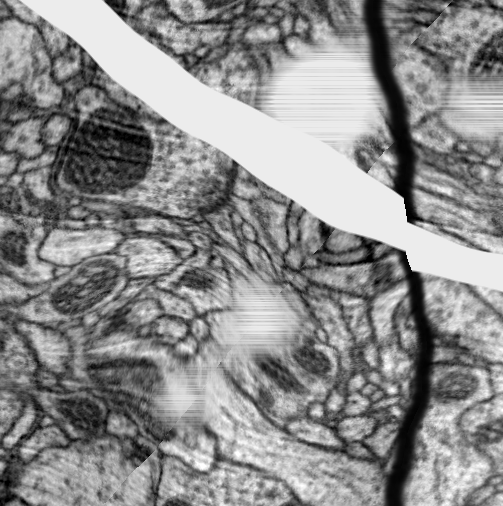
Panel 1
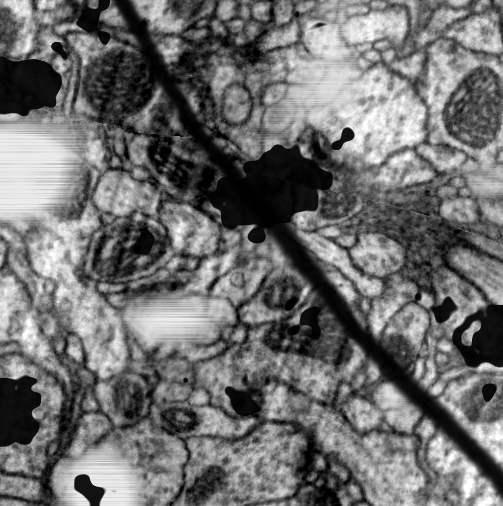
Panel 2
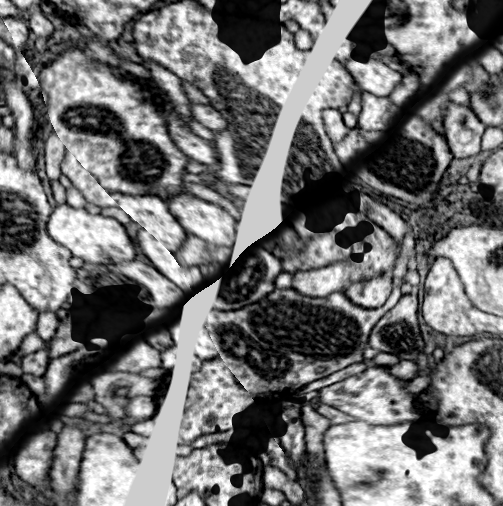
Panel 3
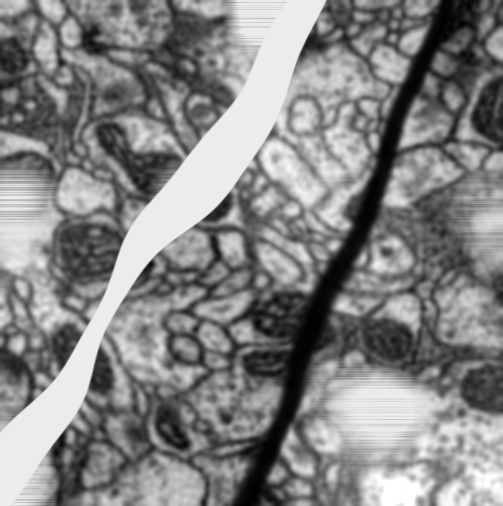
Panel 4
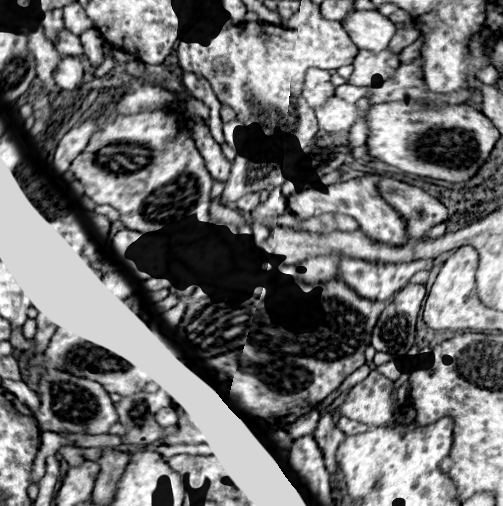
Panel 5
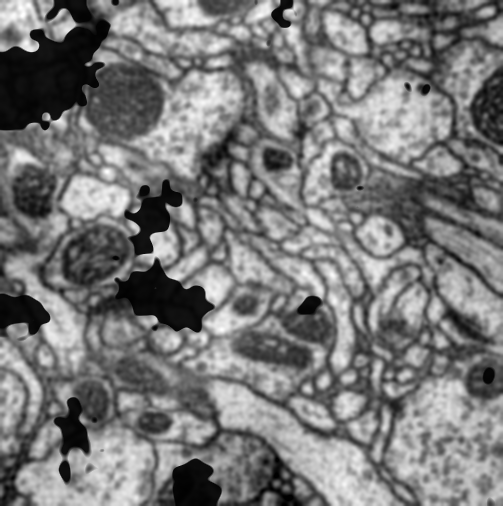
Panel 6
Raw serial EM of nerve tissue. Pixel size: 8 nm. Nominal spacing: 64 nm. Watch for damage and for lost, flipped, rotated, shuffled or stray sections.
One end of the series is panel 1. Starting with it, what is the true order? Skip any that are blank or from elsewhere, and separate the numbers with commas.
1, 6, 2, 4, 5, 3

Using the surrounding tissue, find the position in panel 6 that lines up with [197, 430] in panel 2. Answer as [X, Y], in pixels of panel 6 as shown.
[165, 434]

